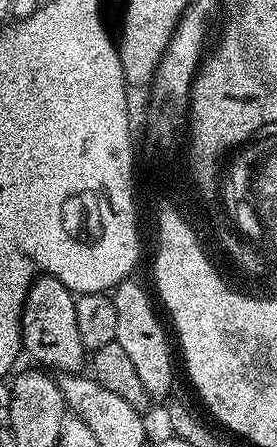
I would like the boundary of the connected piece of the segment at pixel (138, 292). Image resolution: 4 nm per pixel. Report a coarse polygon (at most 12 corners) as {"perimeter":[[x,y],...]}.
{"perimeter":[[143,286],[112,290],[116,341],[150,398],[173,385],[169,341]]}

